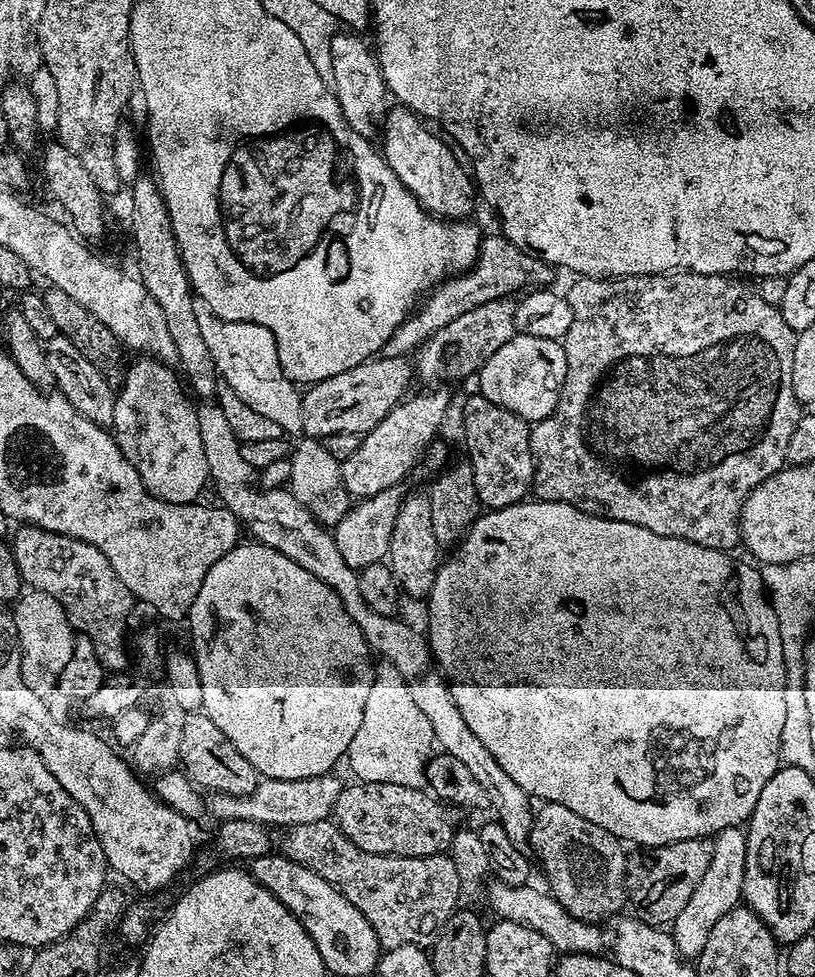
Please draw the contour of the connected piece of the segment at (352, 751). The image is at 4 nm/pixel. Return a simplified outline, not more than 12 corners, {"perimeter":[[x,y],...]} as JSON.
{"perimeter":[[391,663],[373,669],[346,762],[421,788],[433,727]]}

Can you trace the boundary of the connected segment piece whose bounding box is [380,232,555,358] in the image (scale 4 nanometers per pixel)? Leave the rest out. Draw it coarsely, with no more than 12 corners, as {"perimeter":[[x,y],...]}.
{"perimeter":[[502,234],[485,235],[462,293],[441,281],[383,344],[411,355],[459,314],[555,271]]}

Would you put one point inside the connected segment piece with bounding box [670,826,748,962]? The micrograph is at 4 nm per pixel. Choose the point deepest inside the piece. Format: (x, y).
(722, 887)

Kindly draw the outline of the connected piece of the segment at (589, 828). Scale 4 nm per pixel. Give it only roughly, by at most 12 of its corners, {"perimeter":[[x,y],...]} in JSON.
{"perimeter":[[566,806],[534,812],[550,895],[579,920],[623,913],[630,856]]}

